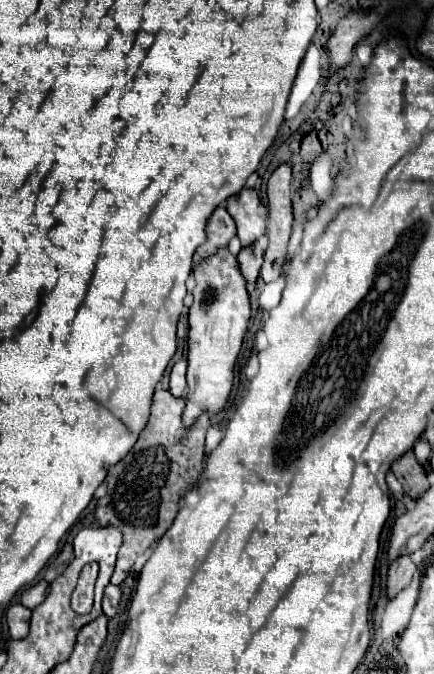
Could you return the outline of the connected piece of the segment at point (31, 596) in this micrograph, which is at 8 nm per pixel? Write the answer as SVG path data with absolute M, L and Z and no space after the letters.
M42 579L36 585L32 585L32 587L28 587L28 589L22 591L20 603L26 605L28 609L34 609L34 607L38 607L46 599L46 593L48 593L48 583Z

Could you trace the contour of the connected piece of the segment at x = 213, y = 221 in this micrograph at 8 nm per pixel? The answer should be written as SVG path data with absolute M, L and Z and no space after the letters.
M218 207L212 217L208 219L206 225L206 241L198 247L198 255L200 257L210 257L214 255L218 249L226 247L228 241L236 235L236 225L234 219L230 217L230 213L224 207Z

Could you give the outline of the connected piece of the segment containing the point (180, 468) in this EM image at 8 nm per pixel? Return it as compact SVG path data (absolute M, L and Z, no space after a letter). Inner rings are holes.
M156 389L150 407L150 419L136 445L108 471L108 491L96 503L94 525L116 525L124 533L124 543L118 551L116 569L112 575L114 585L120 585L130 575L136 557L142 555L156 541L156 537L160 539L166 533L180 509L178 503L182 495L194 485L202 471L206 427L200 419L192 429L184 429L180 421L182 409L184 399L174 399L168 391ZM168 447L176 449L166 451Z

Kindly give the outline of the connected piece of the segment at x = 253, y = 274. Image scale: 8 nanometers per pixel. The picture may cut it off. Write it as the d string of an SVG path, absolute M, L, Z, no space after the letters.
M254 243L254 245L250 245L238 253L238 267L240 267L242 277L246 279L248 291L250 291L250 287L254 287L254 283L258 279L258 271L262 265L262 253L264 251L262 251L260 243Z

